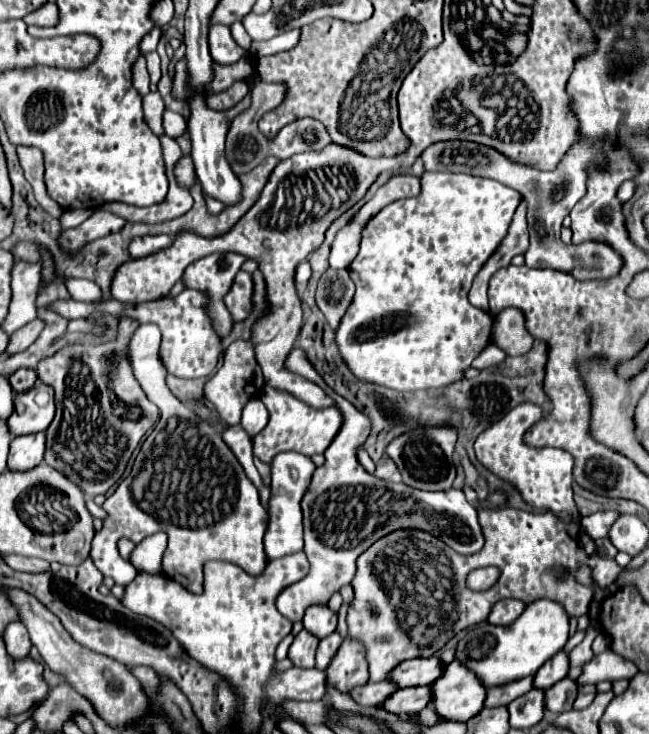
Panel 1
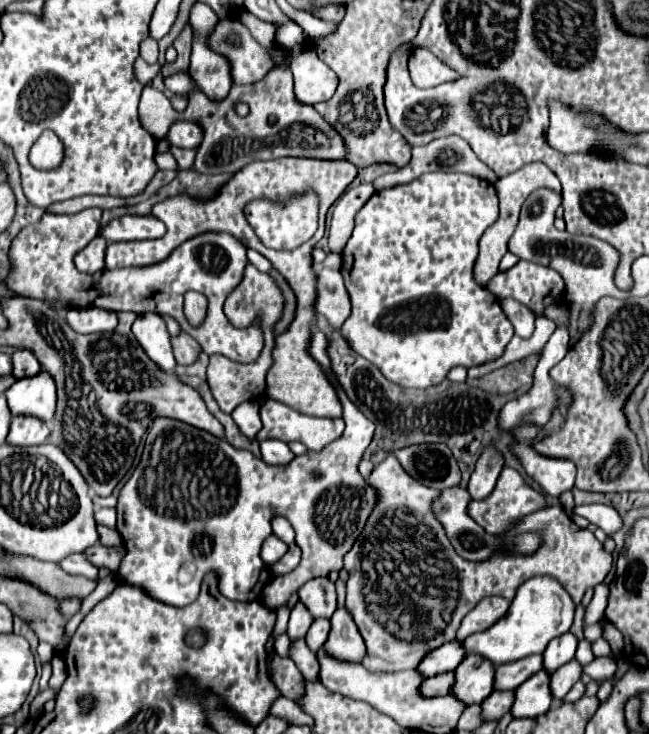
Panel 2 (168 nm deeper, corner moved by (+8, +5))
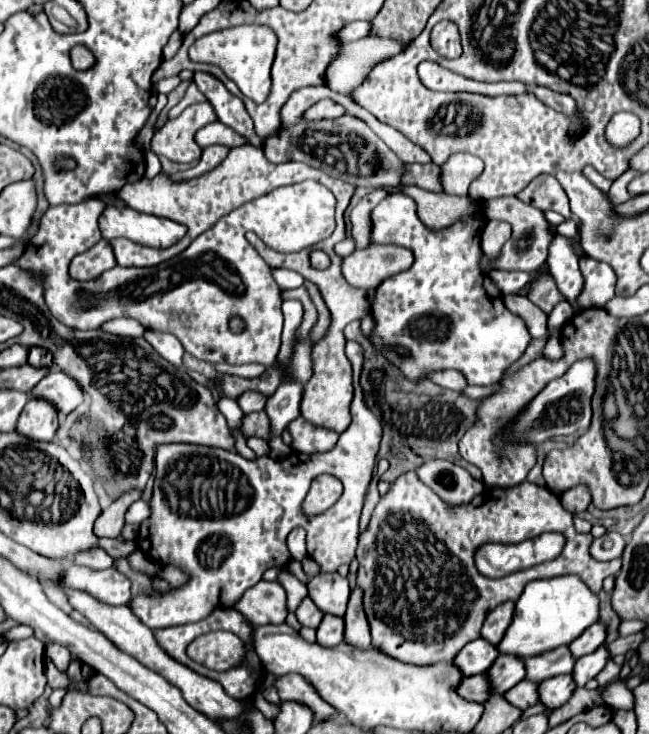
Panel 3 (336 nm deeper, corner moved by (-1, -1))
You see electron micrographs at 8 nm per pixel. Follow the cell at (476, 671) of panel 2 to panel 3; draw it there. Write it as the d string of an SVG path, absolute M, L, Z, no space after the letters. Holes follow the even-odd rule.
M501 655L493 663L493 669L489 669L487 677L493 677L497 693L507 693L513 685L525 679L525 663L517 655Z

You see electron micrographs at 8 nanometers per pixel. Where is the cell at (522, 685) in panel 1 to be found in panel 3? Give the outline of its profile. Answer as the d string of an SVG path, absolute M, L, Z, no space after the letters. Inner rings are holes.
M563 645L561 649L551 649L549 653L541 653L537 657L527 657L525 659L527 679L541 683L549 677L571 673L575 667L575 661L577 659L571 655L567 645Z

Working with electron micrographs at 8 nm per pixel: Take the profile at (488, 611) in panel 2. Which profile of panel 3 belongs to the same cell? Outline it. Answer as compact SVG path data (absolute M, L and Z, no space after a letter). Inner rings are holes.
M505 601L505 603L501 603L499 607L495 607L495 609L487 615L487 619L485 619L485 623L483 623L481 637L487 639L491 645L497 645L497 643L503 639L507 627L509 627L509 623L511 623L513 609L515 609L515 603L513 603L513 601Z

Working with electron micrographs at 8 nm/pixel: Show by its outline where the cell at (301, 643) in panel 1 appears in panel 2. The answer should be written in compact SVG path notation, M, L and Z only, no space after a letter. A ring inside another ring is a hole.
M296 603L296 607L290 613L290 623L288 623L288 637L290 641L298 641L304 639L310 625L312 625L312 615L308 613L308 609L300 607L300 603Z

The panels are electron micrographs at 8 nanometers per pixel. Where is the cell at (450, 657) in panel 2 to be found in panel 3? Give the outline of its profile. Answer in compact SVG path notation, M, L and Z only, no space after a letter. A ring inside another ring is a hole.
M475 639L469 645L465 645L465 649L461 649L455 663L457 667L461 667L463 675L469 677L477 673L487 673L497 657L499 657L497 647L493 647L485 639Z

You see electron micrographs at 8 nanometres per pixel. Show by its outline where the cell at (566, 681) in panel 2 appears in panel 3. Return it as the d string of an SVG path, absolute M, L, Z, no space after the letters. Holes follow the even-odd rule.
M601 645L597 651L579 657L577 665L573 669L573 677L577 681L577 687L585 687L585 683L591 681L607 665L609 659L611 659L611 655L609 655L607 645Z

